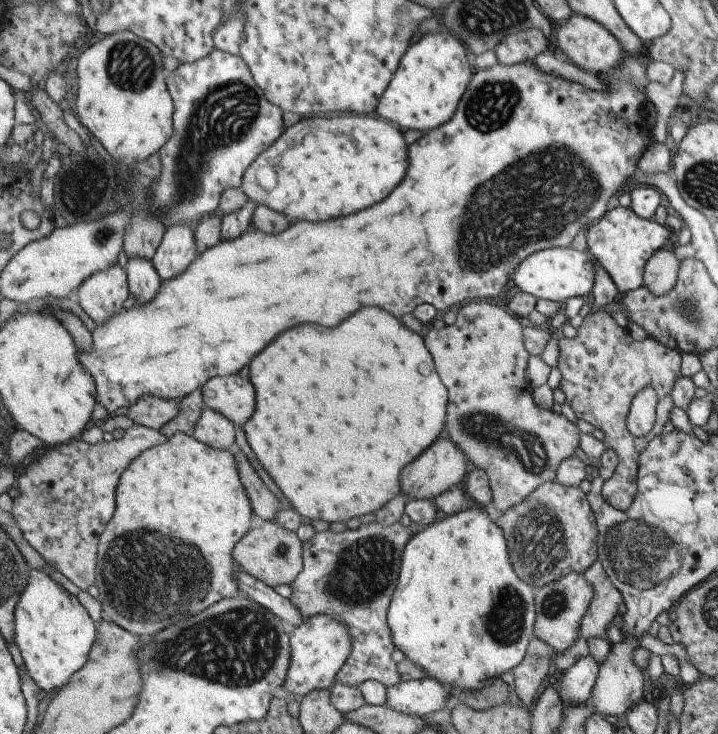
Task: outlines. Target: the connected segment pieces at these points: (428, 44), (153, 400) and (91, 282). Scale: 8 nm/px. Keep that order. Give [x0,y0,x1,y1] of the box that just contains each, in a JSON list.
[[377,31,473,132],[126,395,181,429],[78,266,129,326]]

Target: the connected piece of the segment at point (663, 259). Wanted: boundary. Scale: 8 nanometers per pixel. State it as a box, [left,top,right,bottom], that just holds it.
[644,247,681,296]

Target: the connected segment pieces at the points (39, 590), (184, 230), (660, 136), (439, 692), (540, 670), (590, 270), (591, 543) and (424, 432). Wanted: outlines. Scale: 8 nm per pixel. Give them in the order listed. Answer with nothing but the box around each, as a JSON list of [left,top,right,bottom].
[[15,569,97,694],[152,224,197,280],[644,70,685,143],[387,678,450,716],[512,637,556,708],[514,247,597,305],[496,482,600,590],[243,306,449,524]]

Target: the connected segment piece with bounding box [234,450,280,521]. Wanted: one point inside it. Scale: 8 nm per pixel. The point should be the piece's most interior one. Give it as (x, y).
(265, 504)

